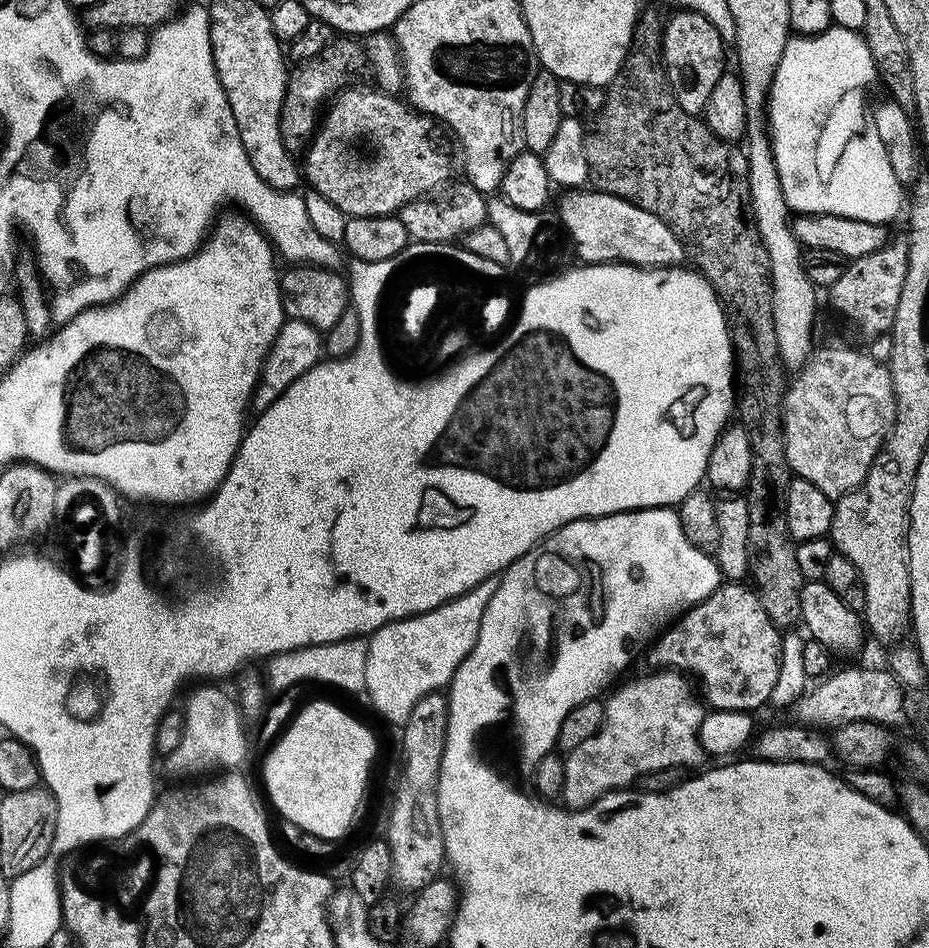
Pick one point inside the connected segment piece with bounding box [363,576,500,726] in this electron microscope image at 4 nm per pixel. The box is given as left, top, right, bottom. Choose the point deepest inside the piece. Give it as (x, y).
(407, 659)

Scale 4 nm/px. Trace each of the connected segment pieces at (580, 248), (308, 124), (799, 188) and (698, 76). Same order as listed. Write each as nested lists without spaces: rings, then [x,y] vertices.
[[[568,190],[560,200],[558,219],[574,249],[577,261],[585,264],[632,264],[635,268],[670,268],[685,263],[684,244],[650,210],[609,192]]]
[[[333,38],[319,54],[314,54],[314,58],[299,61],[289,71],[280,118],[281,138],[287,149],[303,149],[313,139],[318,117],[326,102],[331,101],[345,86],[351,85],[352,75],[359,68],[363,69],[365,64],[364,46],[359,39]]]
[[[833,26],[817,36],[793,35],[782,50],[766,102],[772,105],[774,115],[782,116],[778,152],[782,157],[784,197],[793,213],[836,215],[878,224],[891,222],[899,212],[901,215],[902,186],[890,166],[890,158],[886,158],[882,138],[878,138],[870,115],[868,87],[876,79],[874,58],[870,58],[864,37],[851,28]]]
[[[676,10],[663,25],[660,37],[660,54],[664,58],[664,69],[672,87],[676,104],[686,114],[700,116],[707,106],[710,94],[718,83],[718,78],[726,71],[724,65],[726,42],[718,34],[716,27],[700,12]]]

